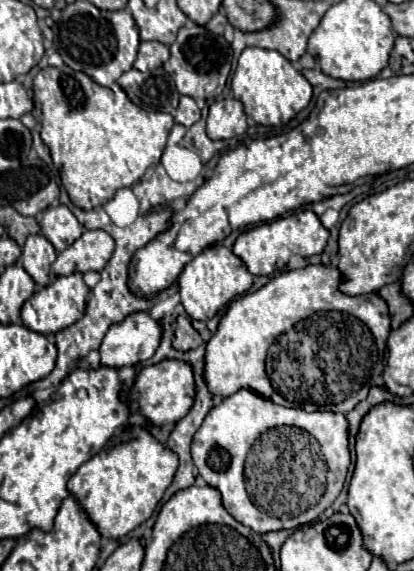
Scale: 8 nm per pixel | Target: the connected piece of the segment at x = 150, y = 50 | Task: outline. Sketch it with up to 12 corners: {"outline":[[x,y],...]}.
{"outline":[[142,41],[134,69],[150,71],[168,61],[168,45]]}

